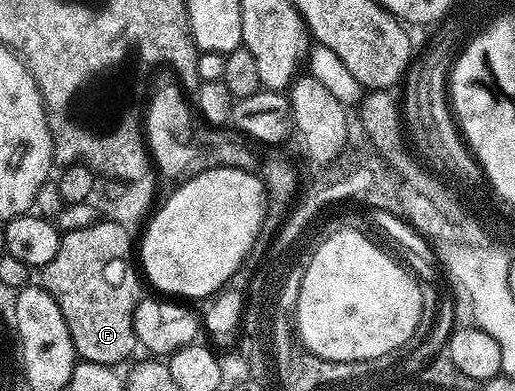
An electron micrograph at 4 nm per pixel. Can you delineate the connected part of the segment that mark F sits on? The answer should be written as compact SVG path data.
M103 218L84 229L64 231L53 262L41 270L41 287L57 302L80 361L119 366L137 349L133 318L141 299L141 276L136 261L131 261L131 240L132 233Z

